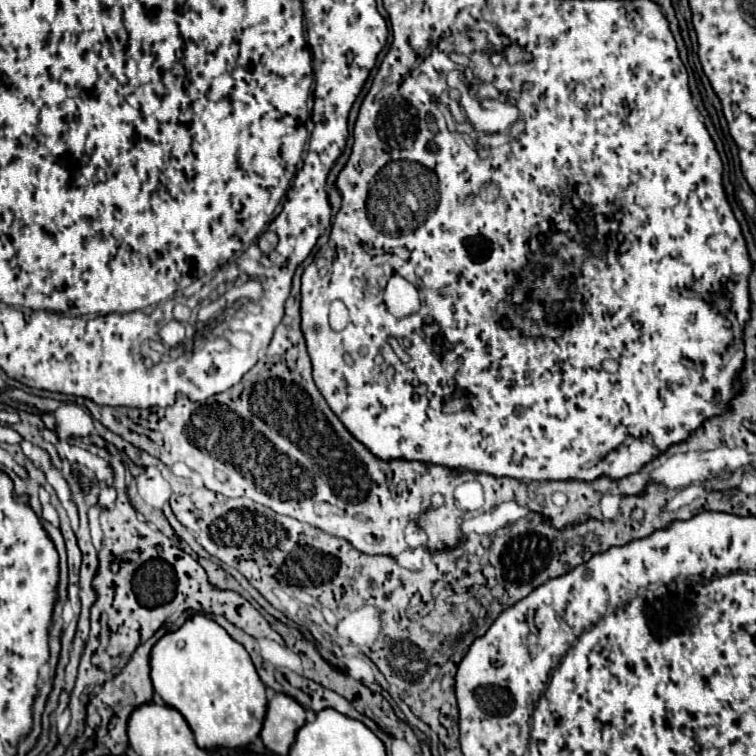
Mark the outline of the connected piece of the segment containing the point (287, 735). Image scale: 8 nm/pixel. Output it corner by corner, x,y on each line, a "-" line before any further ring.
275,693
267,703
267,713
261,729
261,741
267,749
279,755
287,755
295,741
297,729
305,723
305,709
291,697

